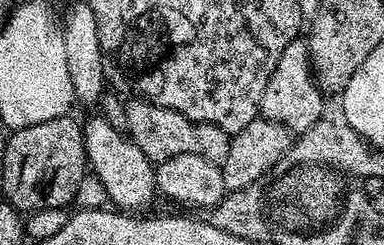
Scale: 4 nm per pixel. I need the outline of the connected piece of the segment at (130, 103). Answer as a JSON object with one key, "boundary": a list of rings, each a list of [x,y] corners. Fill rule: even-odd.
{"boundary":[[[130,99],[126,101],[128,127],[126,133],[131,141],[144,151],[144,155],[151,161],[167,161],[176,155],[191,153],[209,161],[220,163],[228,155],[231,134],[225,133],[220,127],[203,121],[193,121],[171,109],[154,105],[151,101]]]}

